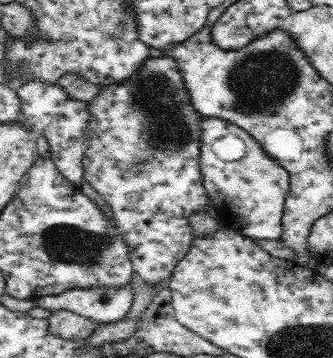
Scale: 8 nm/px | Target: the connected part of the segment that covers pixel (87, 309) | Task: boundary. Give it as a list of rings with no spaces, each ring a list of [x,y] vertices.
[[[126,285],[122,289],[72,289],[58,295],[38,298],[36,302],[36,306],[48,309],[51,313],[70,309],[97,322],[108,324],[121,321],[130,311],[133,295],[129,285]]]

